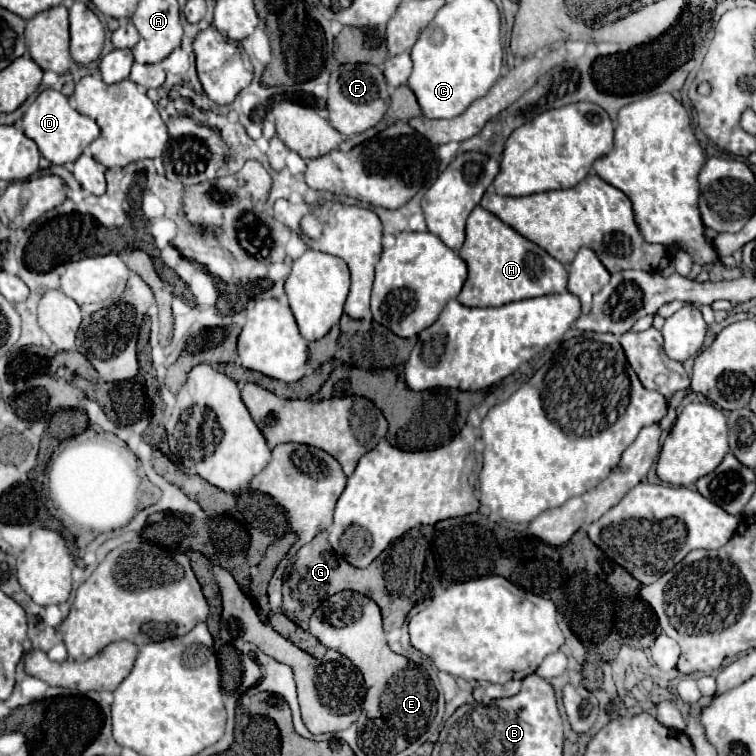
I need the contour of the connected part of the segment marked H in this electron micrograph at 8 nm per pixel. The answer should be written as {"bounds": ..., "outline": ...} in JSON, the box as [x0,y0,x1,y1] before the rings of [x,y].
{"bounds":[458,207,566,307],"outline":[[[476,207],[466,221],[466,241],[458,255],[468,265],[468,279],[458,295],[458,301],[466,307],[498,307],[566,291],[566,267],[482,207]]]}

